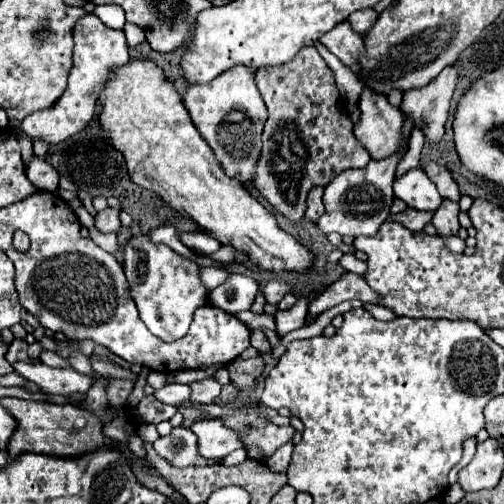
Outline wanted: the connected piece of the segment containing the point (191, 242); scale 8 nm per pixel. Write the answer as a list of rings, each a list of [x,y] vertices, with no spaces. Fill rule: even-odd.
[[[185,232],[181,234],[181,242],[189,248],[193,248],[197,254],[211,255],[216,250],[219,250],[219,242],[213,240],[211,236],[207,236],[205,232]]]

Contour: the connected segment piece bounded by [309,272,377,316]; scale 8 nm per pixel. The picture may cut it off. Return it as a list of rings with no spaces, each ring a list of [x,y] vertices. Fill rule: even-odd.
[[[345,272],[345,274],[339,276],[339,280],[335,280],[321,296],[317,296],[309,304],[309,314],[317,316],[317,314],[337,306],[339,302],[351,300],[351,298],[377,304],[377,294],[369,288],[365,278],[361,274],[355,274],[355,272]]]

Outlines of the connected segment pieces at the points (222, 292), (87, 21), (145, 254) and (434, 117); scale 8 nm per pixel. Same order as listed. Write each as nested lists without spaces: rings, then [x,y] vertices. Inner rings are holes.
[[[229,274],[229,278],[209,294],[209,302],[215,308],[235,314],[241,310],[249,310],[257,292],[259,286],[253,278],[245,274]]]
[[[89,14],[81,18],[75,24],[75,52],[73,52],[73,66],[69,70],[67,88],[65,94],[49,108],[49,110],[37,110],[37,114],[29,114],[29,118],[23,120],[23,132],[35,140],[41,138],[47,144],[59,144],[79,132],[87,126],[87,122],[93,118],[93,108],[97,104],[97,94],[101,92],[101,86],[113,76],[113,68],[125,66],[129,62],[129,50],[123,30],[107,28],[95,14]]]
[[[133,236],[125,244],[125,276],[131,286],[131,296],[137,304],[145,326],[161,340],[173,342],[185,336],[191,326],[195,308],[207,304],[207,290],[199,280],[195,262],[179,256],[165,244],[153,244],[149,238]]]
[[[447,66],[433,82],[423,88],[407,90],[403,94],[401,110],[415,120],[415,126],[423,126],[425,136],[431,142],[439,142],[449,112],[449,102],[457,82],[457,68]]]

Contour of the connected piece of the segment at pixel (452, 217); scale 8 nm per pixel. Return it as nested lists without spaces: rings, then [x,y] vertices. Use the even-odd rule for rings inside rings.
[[[447,198],[441,202],[441,206],[437,208],[437,212],[433,214],[433,224],[437,228],[439,236],[451,236],[457,234],[459,230],[459,204],[457,202],[449,202]]]

